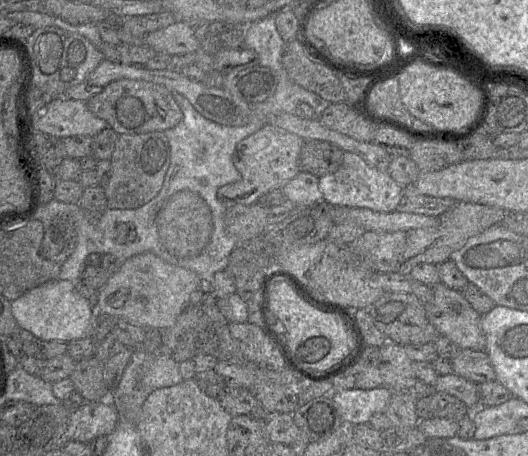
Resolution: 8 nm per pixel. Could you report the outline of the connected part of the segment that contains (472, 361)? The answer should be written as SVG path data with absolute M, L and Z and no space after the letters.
M463 349L451 361L454 374L476 384L496 380L493 364L486 351Z

